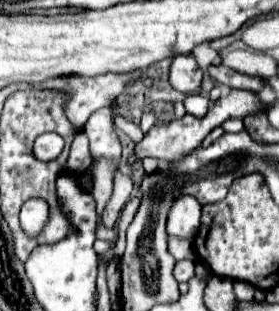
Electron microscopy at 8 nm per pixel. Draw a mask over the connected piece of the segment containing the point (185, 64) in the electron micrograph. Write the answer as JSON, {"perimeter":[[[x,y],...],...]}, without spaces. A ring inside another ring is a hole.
{"perimeter":[[[176,55],[170,67],[170,85],[182,93],[194,93],[202,85],[202,69],[192,55]]]}

